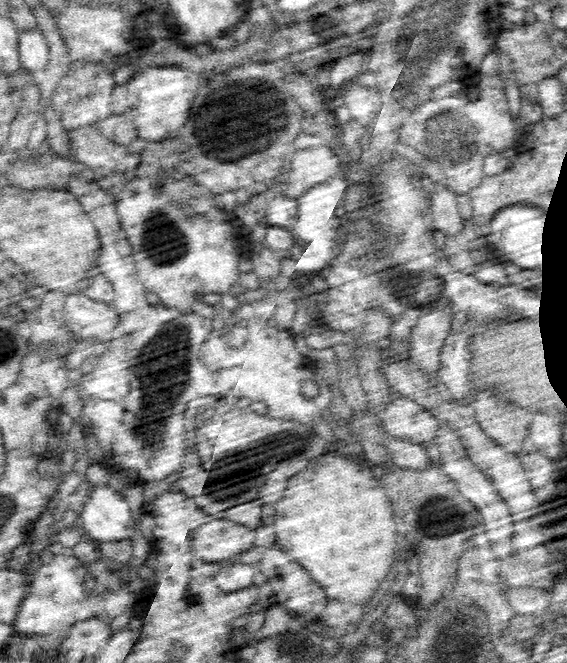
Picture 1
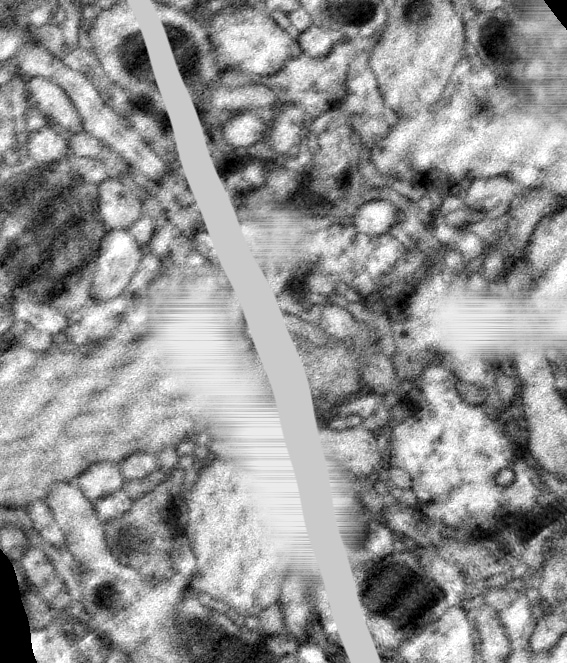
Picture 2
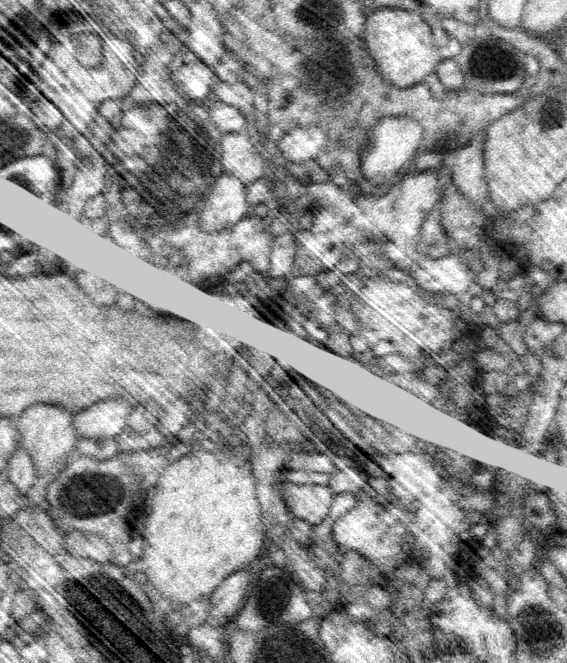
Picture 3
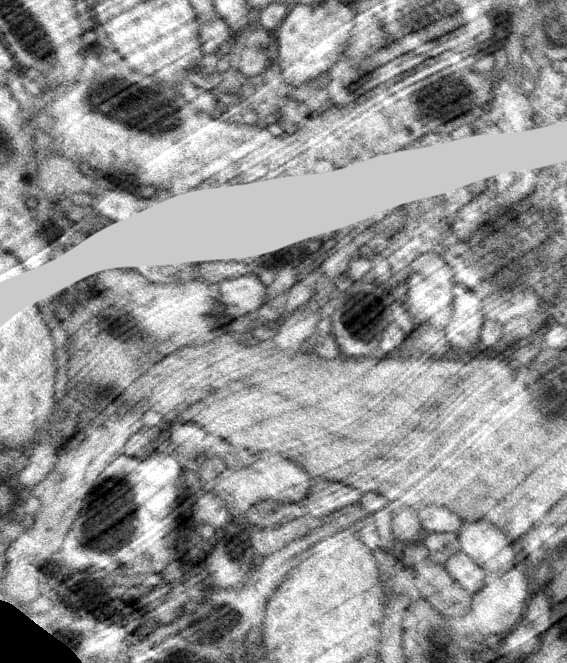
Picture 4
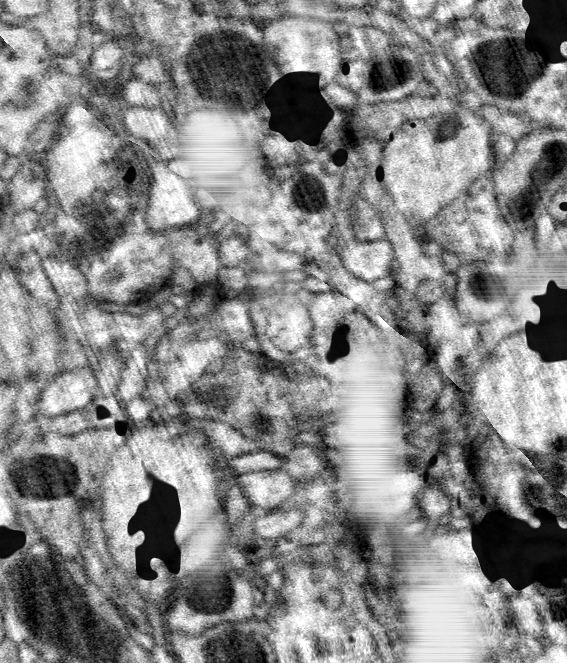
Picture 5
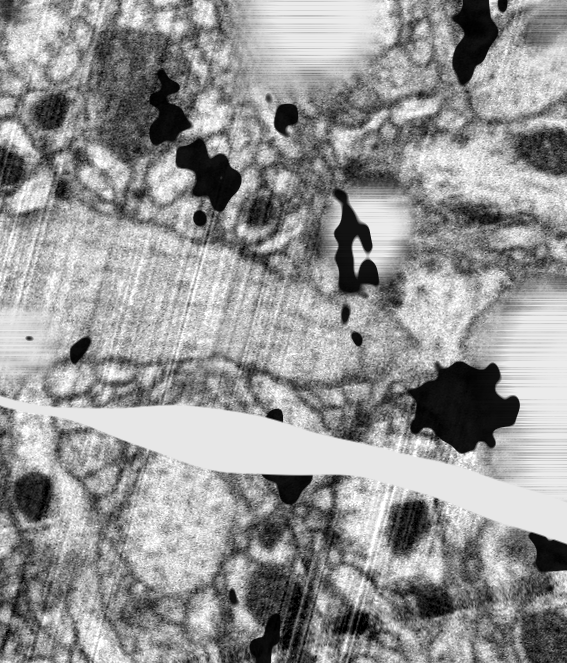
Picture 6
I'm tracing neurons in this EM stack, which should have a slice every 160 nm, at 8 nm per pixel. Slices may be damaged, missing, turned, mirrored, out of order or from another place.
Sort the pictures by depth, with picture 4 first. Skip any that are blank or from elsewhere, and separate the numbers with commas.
4, 6, 2, 3, 5, 1

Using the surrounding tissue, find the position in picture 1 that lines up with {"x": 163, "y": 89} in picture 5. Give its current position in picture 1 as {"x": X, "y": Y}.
{"x": 305, "y": 135}

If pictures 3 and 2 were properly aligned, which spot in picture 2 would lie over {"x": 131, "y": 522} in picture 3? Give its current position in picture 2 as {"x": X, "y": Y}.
{"x": 182, "y": 545}

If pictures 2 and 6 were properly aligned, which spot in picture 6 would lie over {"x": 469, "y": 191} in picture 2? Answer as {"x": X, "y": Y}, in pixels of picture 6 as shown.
{"x": 516, "y": 229}

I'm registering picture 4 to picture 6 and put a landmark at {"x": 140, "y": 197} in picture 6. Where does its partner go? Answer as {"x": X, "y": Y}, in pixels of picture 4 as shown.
{"x": 472, "y": 338}

